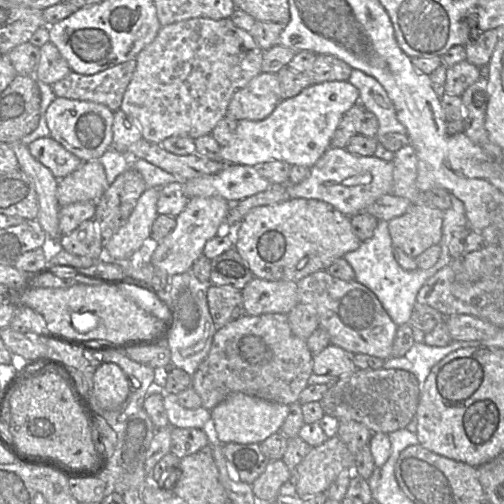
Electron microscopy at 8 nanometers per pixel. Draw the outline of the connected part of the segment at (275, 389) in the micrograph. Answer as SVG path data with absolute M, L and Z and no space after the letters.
M286 314L244 315L217 329L207 357L192 376L191 387L207 410L239 392L291 405L298 403L301 392L309 385L313 357L306 340L293 334Z

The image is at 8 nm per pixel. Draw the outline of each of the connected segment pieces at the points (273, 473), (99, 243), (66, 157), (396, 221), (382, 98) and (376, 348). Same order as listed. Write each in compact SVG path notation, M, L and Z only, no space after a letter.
M269 460L265 471L251 484L253 493L260 503L271 502L279 496L283 483L292 473L281 460Z
M95 220L81 223L74 231L59 237L59 245L67 252L99 260L104 255L104 245Z
M50 136L36 139L27 147L30 154L47 167L57 179L63 179L83 163Z
M413 204L405 214L388 221L393 247L416 258L426 249L439 245L442 238L444 211Z
M353 69L347 80L359 90L357 104L372 112L378 119L377 136L396 132L407 136L407 129L398 121L395 107L384 87L372 76Z
M325 270L314 272L297 281L299 304L312 306L319 318L319 328L327 331L332 345L353 354L367 354L387 360L392 356L392 347L398 326L392 321L377 296L356 280L344 281L333 277Z

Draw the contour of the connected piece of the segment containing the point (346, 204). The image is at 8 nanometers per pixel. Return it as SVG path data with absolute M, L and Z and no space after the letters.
M329 147L310 168L310 175L297 184L287 184L289 198L321 200L348 217L364 212L383 195L391 194L393 164L376 156L353 155L346 148Z

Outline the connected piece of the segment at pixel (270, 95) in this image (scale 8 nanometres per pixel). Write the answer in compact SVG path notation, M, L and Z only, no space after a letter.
M262 72L234 93L227 116L236 121L261 121L275 110L281 100L278 74Z

